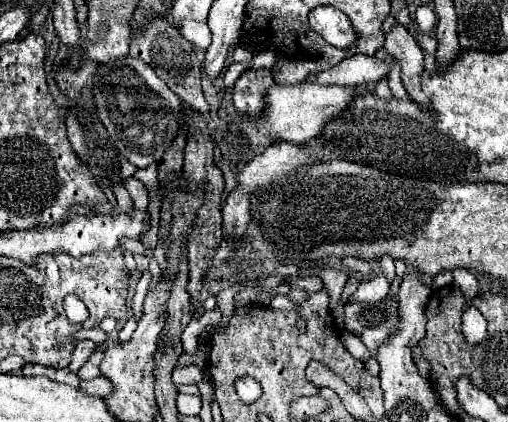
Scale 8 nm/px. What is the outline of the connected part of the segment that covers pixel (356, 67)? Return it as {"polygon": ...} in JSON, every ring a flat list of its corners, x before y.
{"polygon":[[355,54,345,58,341,64,327,68,323,72,311,74,309,80,321,82,321,84,341,84,341,86,361,86,367,82,379,82,383,76,387,76,393,68,393,62,385,62,377,56,367,54]]}

